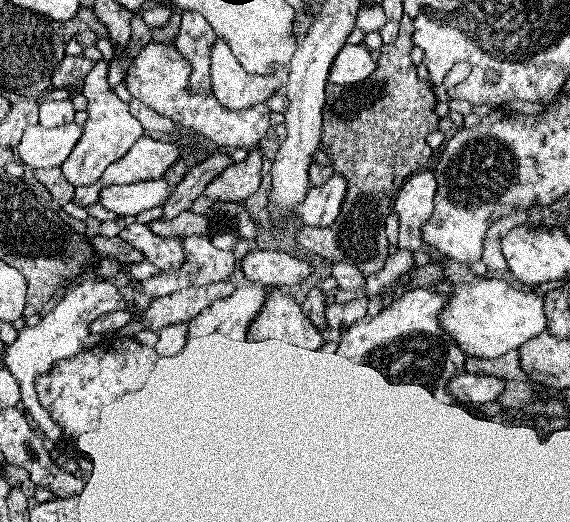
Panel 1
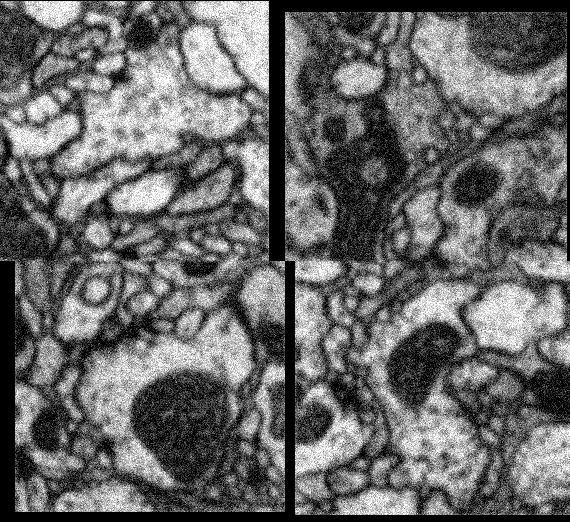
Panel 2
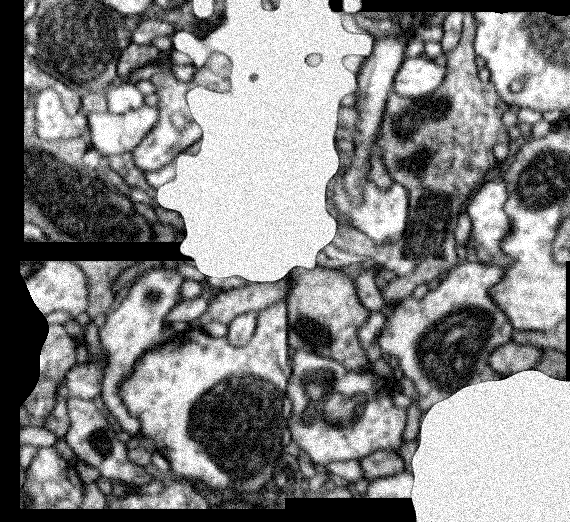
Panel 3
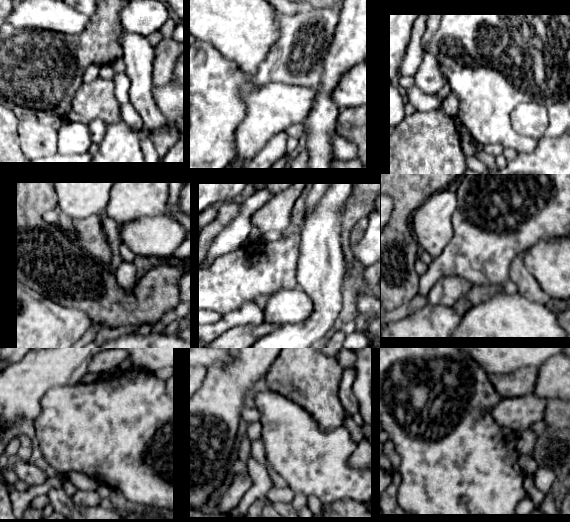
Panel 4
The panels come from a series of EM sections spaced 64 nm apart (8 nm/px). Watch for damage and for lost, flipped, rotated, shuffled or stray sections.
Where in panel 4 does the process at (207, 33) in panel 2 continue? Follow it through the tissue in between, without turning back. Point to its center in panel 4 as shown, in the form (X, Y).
(273, 109)

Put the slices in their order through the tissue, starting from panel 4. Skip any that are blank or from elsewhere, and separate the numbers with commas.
4, 1, 3, 2

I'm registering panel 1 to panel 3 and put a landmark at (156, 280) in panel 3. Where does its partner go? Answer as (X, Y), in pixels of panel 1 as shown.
(88, 285)

